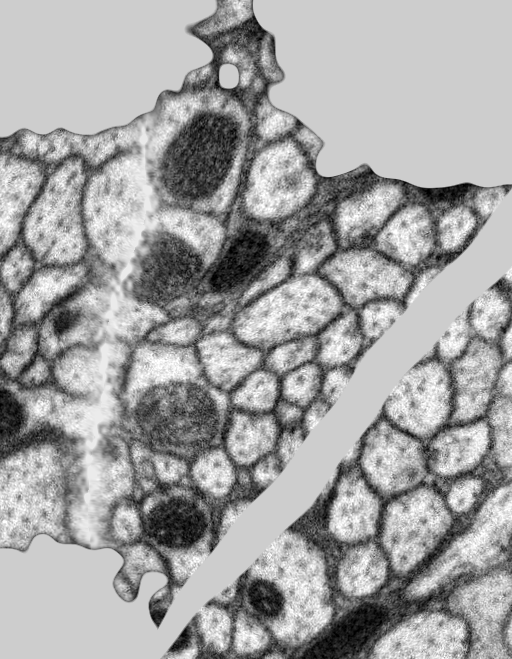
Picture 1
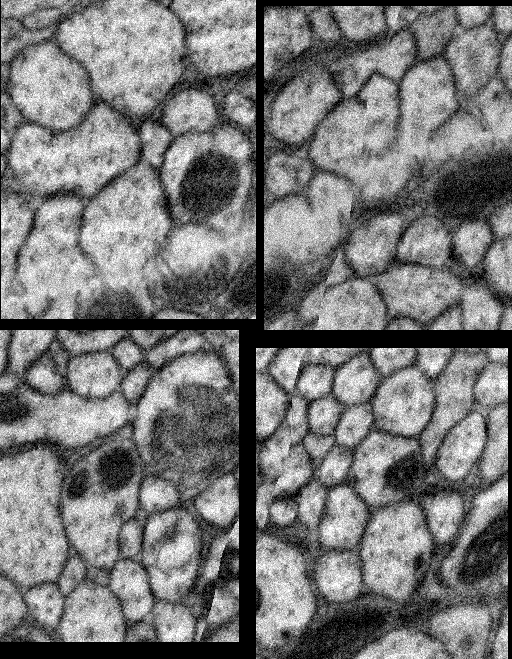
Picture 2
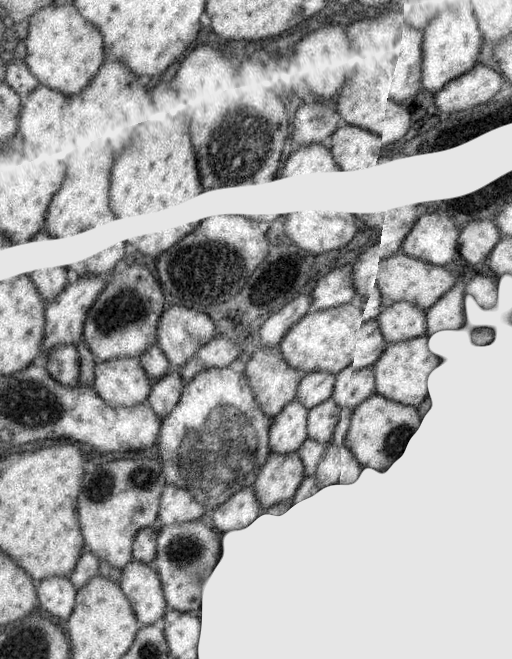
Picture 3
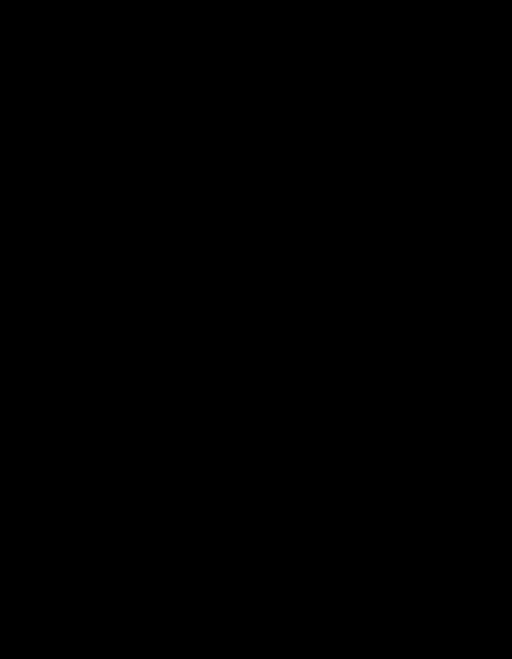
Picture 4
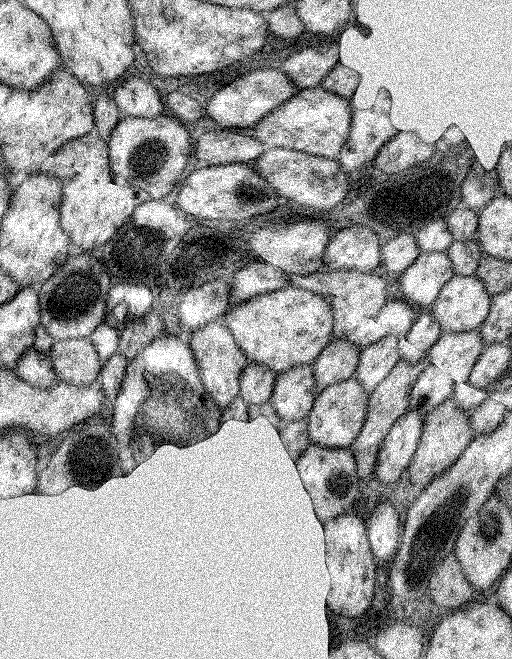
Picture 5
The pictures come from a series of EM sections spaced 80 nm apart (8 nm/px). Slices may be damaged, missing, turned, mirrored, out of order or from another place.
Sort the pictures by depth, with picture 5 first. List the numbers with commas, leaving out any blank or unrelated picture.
5, 2, 3, 1

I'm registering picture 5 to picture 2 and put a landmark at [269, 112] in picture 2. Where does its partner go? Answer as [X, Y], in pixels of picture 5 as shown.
[211, 97]

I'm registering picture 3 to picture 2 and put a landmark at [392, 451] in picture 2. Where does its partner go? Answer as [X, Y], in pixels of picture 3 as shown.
[389, 418]

